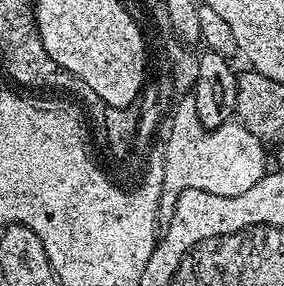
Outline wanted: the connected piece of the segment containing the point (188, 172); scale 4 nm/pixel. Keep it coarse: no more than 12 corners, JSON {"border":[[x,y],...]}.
{"border":[[193,97],[164,138],[163,215],[180,192],[240,196],[267,147],[237,120],[200,124]]}

